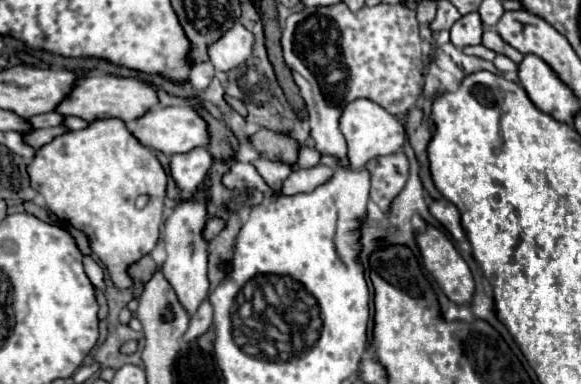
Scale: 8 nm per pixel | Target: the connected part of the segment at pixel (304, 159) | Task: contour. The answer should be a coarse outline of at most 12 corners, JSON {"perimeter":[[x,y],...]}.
{"perimeter":[[307,140],[299,148],[299,158],[291,170],[313,168],[319,164],[319,152]]}

